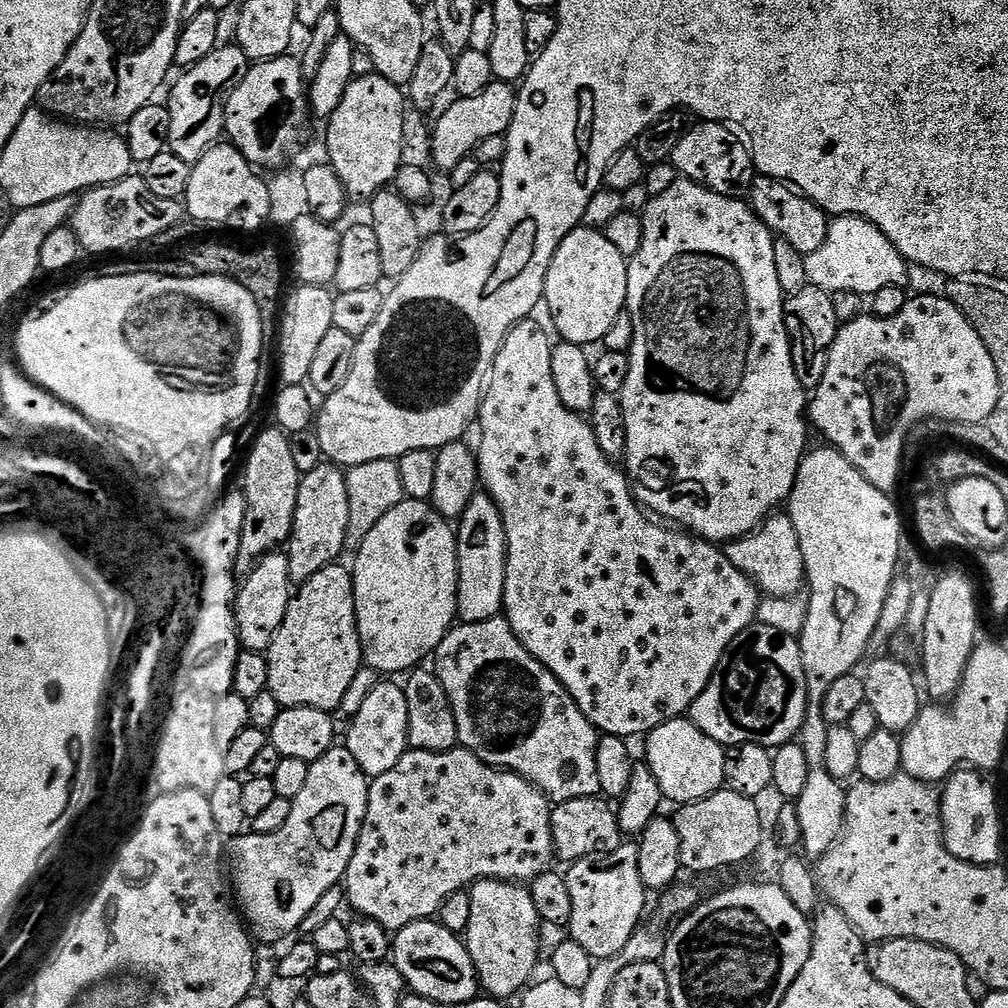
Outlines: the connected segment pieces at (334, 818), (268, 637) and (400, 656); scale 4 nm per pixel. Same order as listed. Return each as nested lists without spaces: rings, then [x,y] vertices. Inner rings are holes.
[[[310,774],[306,787],[292,800],[286,826],[273,832],[245,834],[231,841],[230,888],[257,941],[272,944],[287,932],[295,933],[306,914],[318,906],[318,898],[343,881],[350,858],[354,858],[368,805],[369,777],[355,775]]]
[[[283,551],[269,552],[243,577],[234,601],[236,632],[243,651],[267,653],[270,642],[274,642],[274,634],[278,634],[278,626],[282,626],[282,618],[286,618],[286,610],[293,595],[294,585],[290,578],[290,566]]]
[[[405,498],[400,504],[394,506],[389,513],[378,519],[378,524],[370,530],[359,549],[354,553],[356,565],[351,565],[352,581],[354,582],[354,602],[356,603],[356,625],[360,635],[360,645],[364,655],[364,664],[372,668],[377,674],[384,672],[404,672],[415,669],[425,663],[424,659],[431,657],[437,646],[446,638],[446,634],[457,623],[456,599],[458,598],[458,550],[456,549],[456,528],[445,520],[431,503],[423,500],[410,500]]]

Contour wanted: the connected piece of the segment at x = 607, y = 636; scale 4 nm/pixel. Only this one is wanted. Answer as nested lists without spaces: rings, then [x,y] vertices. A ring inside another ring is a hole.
[[[535,319],[521,320],[508,331],[504,345],[498,350],[492,363],[492,374],[484,389],[484,400],[480,404],[478,429],[482,434],[482,446],[475,449],[476,465],[480,471],[479,483],[483,491],[498,506],[506,530],[506,586],[504,587],[503,615],[510,622],[518,642],[526,646],[528,653],[542,666],[546,666],[562,682],[562,686],[574,698],[578,710],[595,726],[596,731],[605,736],[647,737],[662,722],[679,720],[691,709],[692,703],[700,697],[702,690],[710,682],[722,654],[756,620],[762,593],[755,582],[734,562],[730,562],[727,551],[720,552],[715,543],[702,540],[687,531],[673,530],[657,522],[632,495],[632,484],[623,471],[598,446],[591,423],[581,413],[572,412],[562,406],[558,390],[554,386],[554,370],[550,370],[553,341],[535,324]]]

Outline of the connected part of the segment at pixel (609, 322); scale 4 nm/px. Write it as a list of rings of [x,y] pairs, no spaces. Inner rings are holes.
[[[583,226],[575,228],[558,246],[554,258],[550,262],[550,270],[544,283],[543,303],[548,304],[548,312],[552,315],[552,324],[561,341],[566,344],[599,345],[603,341],[606,330],[614,326],[614,318],[626,310],[628,303],[628,260],[604,236],[603,231]]]

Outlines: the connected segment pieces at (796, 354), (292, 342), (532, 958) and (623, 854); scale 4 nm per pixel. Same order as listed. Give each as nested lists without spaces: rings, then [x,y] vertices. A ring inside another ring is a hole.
[[[809,286],[798,290],[798,294],[787,297],[784,306],[784,321],[792,343],[794,374],[798,374],[798,382],[802,382],[805,390],[815,390],[822,382],[830,346],[834,346],[836,332],[842,323],[841,317],[836,317],[836,304],[832,300],[835,300],[833,293]]]
[[[300,284],[293,292],[291,289],[283,301],[278,337],[280,336],[280,376],[284,384],[304,384],[307,381],[322,337],[333,328],[333,293],[328,291],[322,284]]]
[[[478,880],[470,889],[470,926],[462,934],[476,967],[476,979],[489,997],[515,997],[537,975],[542,921],[534,898],[523,883],[510,880]]]
[[[622,842],[618,846],[618,850],[587,856],[575,861],[569,868],[572,869],[566,872],[566,879],[573,909],[566,927],[567,935],[574,942],[578,942],[578,946],[582,946],[582,950],[586,950],[586,954],[590,954],[593,961],[614,958],[614,954],[618,954],[618,950],[622,950],[622,946],[626,946],[626,942],[630,942],[630,938],[636,933],[637,928],[641,927],[643,920],[640,919],[644,916],[646,889],[638,874],[636,844]]]

